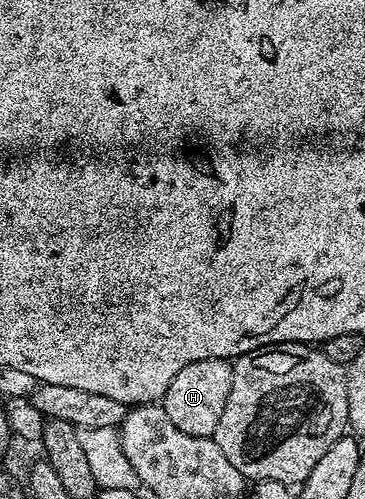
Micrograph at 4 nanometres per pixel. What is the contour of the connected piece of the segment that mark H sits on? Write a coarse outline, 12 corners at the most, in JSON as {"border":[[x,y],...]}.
{"border":[[194,359],[161,404],[178,429],[212,438],[233,381],[226,359]]}

